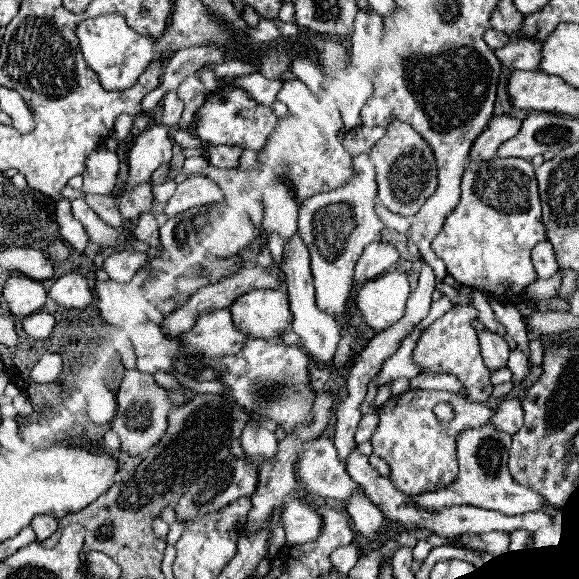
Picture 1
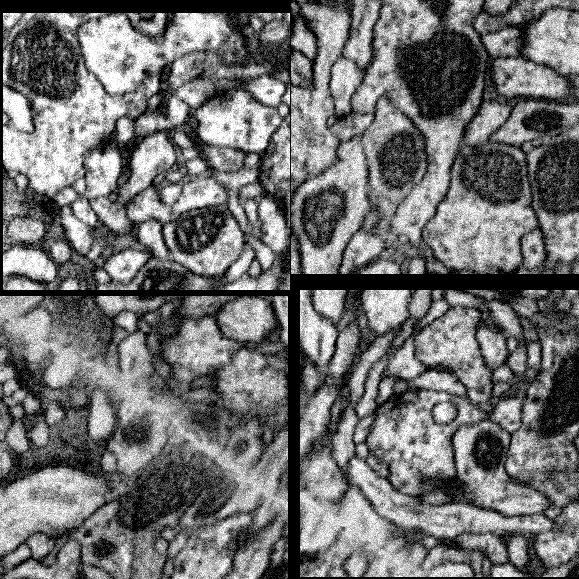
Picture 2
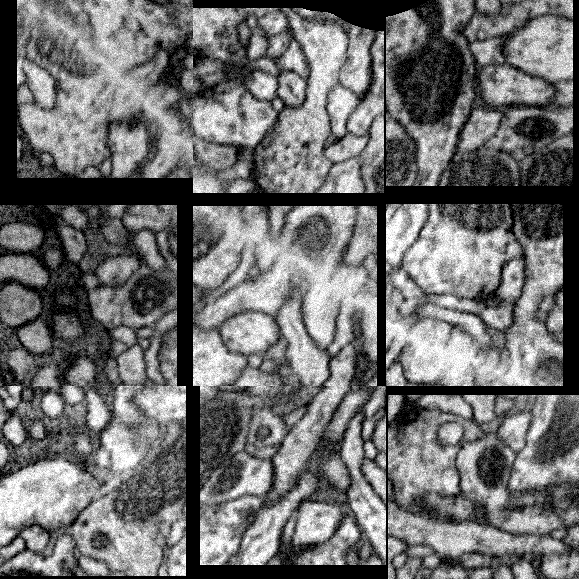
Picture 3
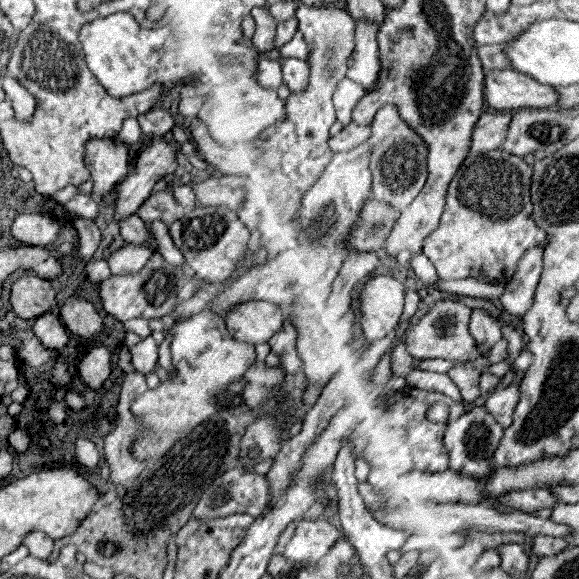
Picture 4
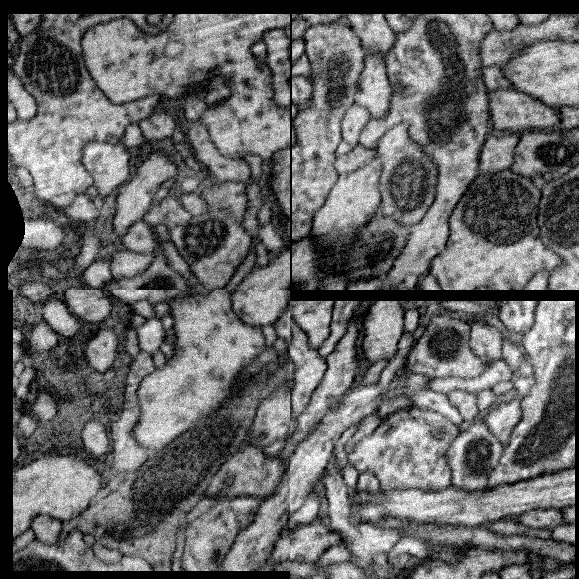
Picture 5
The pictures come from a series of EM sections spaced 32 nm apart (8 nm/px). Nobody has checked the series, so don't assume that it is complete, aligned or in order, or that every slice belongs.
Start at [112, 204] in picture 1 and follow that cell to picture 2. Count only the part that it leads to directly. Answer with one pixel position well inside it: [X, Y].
[117, 220]

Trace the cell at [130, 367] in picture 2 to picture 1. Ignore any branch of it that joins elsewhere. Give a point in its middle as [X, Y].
[155, 352]

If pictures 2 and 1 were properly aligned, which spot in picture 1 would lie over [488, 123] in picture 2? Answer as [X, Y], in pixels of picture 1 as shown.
[498, 136]

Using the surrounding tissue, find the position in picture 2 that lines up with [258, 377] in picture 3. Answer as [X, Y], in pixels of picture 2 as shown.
[253, 361]

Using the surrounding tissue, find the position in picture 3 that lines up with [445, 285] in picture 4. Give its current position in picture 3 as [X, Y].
[426, 299]

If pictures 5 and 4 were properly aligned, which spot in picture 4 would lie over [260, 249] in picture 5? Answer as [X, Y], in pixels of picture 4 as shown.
[260, 242]

